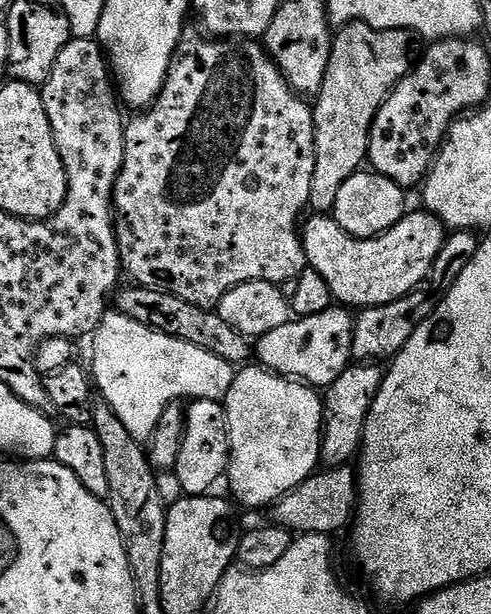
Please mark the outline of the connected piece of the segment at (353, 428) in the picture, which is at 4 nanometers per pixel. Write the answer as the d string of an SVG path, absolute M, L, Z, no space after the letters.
M350 364L324 391L325 420L321 431L321 460L326 467L349 466L358 457L367 412L381 387L383 370L379 367L377 364Z

